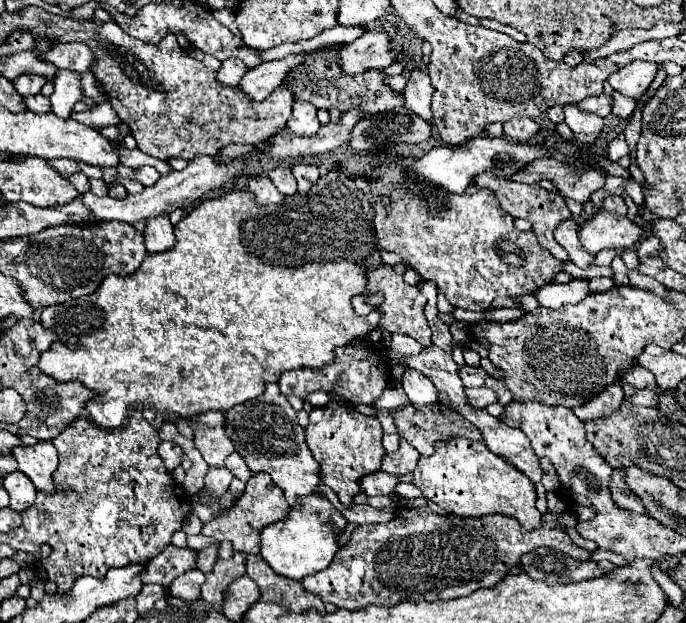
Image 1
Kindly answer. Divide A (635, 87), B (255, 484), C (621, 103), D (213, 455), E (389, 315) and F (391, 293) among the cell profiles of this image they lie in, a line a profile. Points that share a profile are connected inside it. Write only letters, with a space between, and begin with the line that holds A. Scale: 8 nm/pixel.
A
B
C
D
E F

